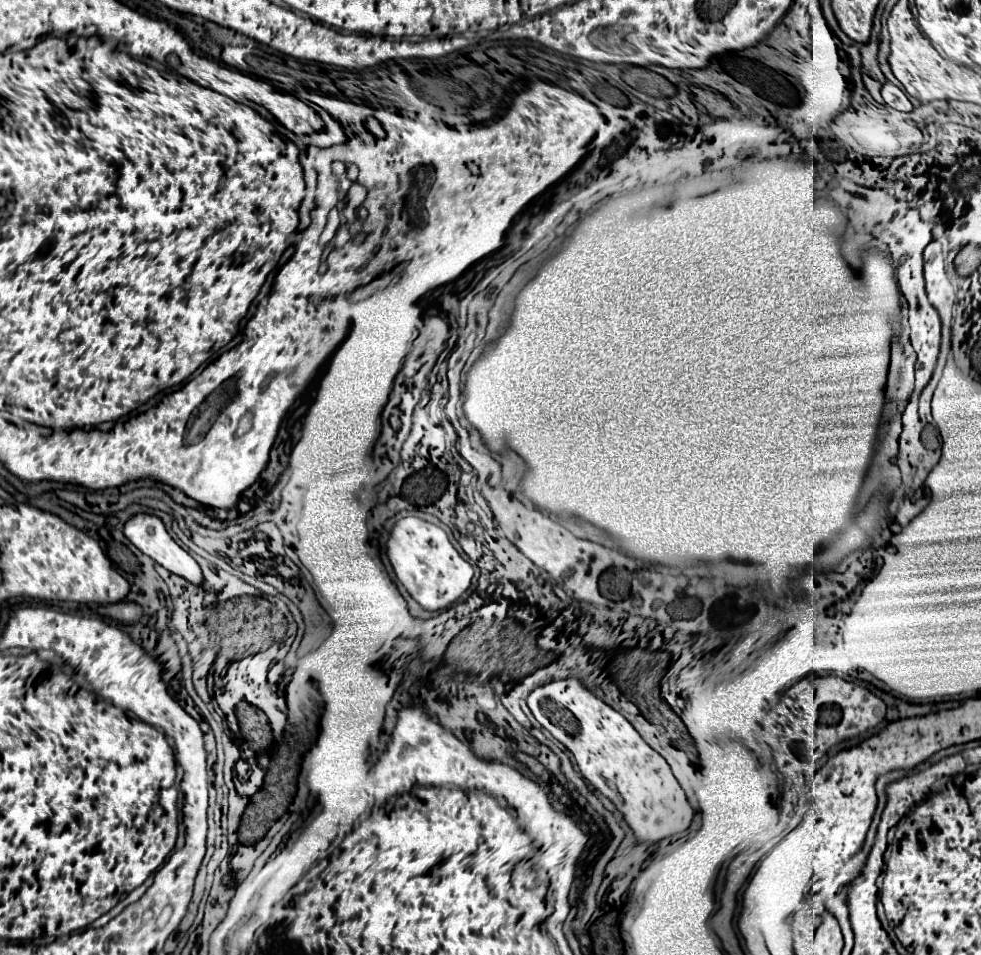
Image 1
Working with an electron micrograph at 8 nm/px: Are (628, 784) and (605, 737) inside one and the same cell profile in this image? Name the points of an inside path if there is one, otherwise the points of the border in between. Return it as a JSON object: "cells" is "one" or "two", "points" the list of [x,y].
{"cells":"one","points":[[619,761]]}

